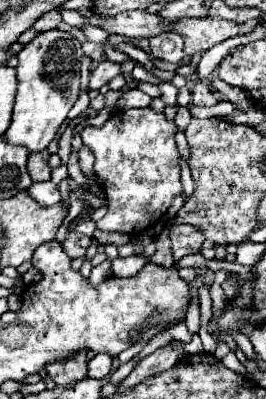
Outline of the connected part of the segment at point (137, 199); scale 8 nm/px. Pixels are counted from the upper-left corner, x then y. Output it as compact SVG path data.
M151 107L115 113L103 127L85 127L81 131L83 143L95 155L95 175L109 201L109 217L97 223L99 229L133 235L167 213L173 197L183 191L175 133L177 125Z

